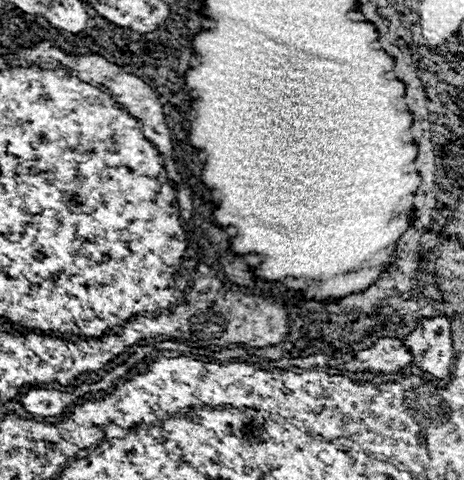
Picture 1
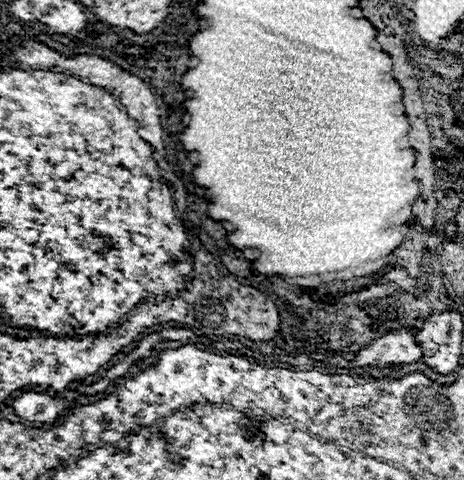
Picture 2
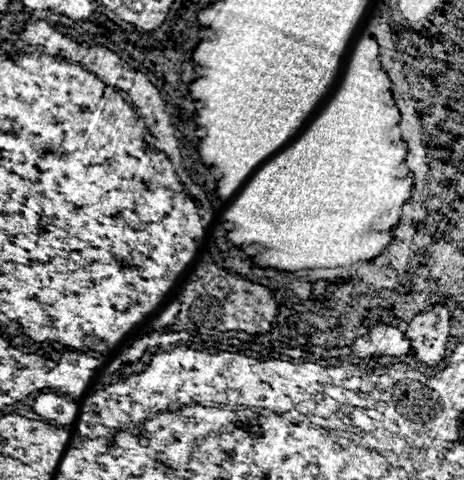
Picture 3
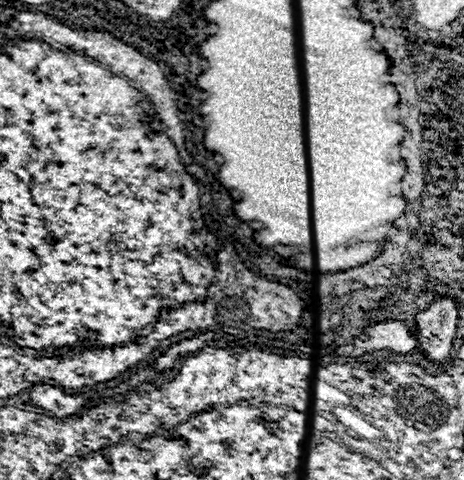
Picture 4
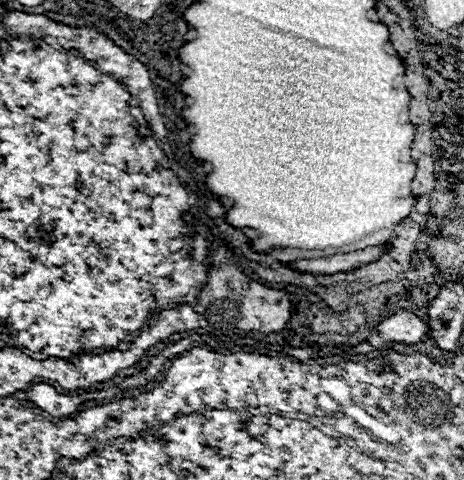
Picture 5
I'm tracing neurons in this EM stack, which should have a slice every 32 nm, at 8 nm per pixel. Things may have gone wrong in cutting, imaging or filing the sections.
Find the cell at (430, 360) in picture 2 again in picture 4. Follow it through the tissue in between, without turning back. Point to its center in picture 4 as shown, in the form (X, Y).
(436, 326)

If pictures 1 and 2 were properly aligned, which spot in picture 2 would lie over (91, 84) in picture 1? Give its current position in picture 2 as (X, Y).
(91, 88)

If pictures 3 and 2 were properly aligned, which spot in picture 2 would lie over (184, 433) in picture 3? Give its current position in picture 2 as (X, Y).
(198, 433)

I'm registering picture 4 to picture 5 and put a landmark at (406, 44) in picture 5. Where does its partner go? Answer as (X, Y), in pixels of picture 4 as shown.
(396, 42)

